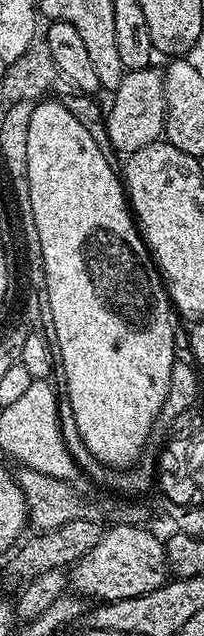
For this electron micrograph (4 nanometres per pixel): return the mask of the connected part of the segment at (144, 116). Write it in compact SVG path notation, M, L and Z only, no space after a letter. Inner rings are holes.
M147 68L123 73L120 84L112 91L114 98L105 111L108 140L122 156L140 152L148 144L159 141L166 129L166 101L164 100L163 71Z

